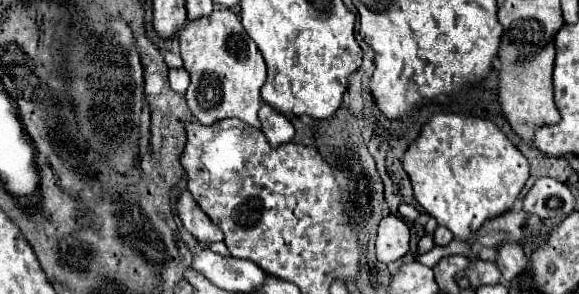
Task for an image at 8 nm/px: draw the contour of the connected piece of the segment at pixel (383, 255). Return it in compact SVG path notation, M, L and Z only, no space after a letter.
M389 214L379 224L375 248L377 248L377 260L383 264L391 264L403 258L409 250L409 226L399 216Z

